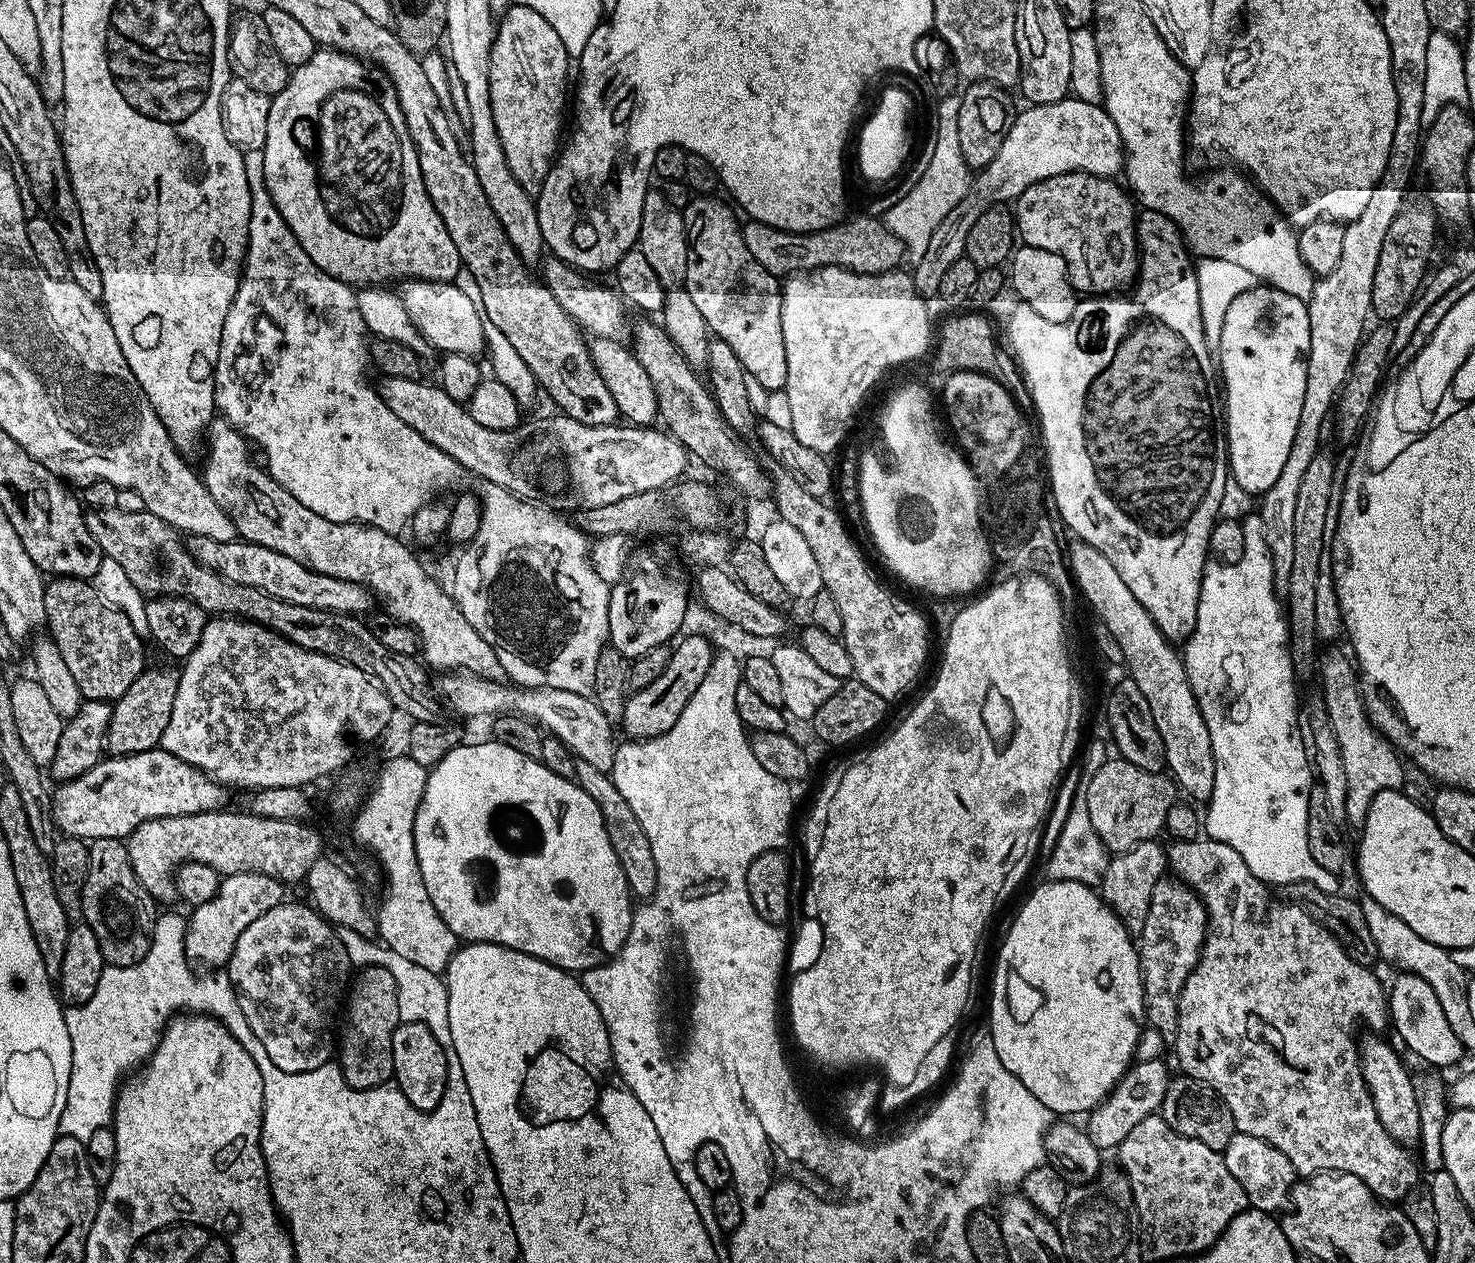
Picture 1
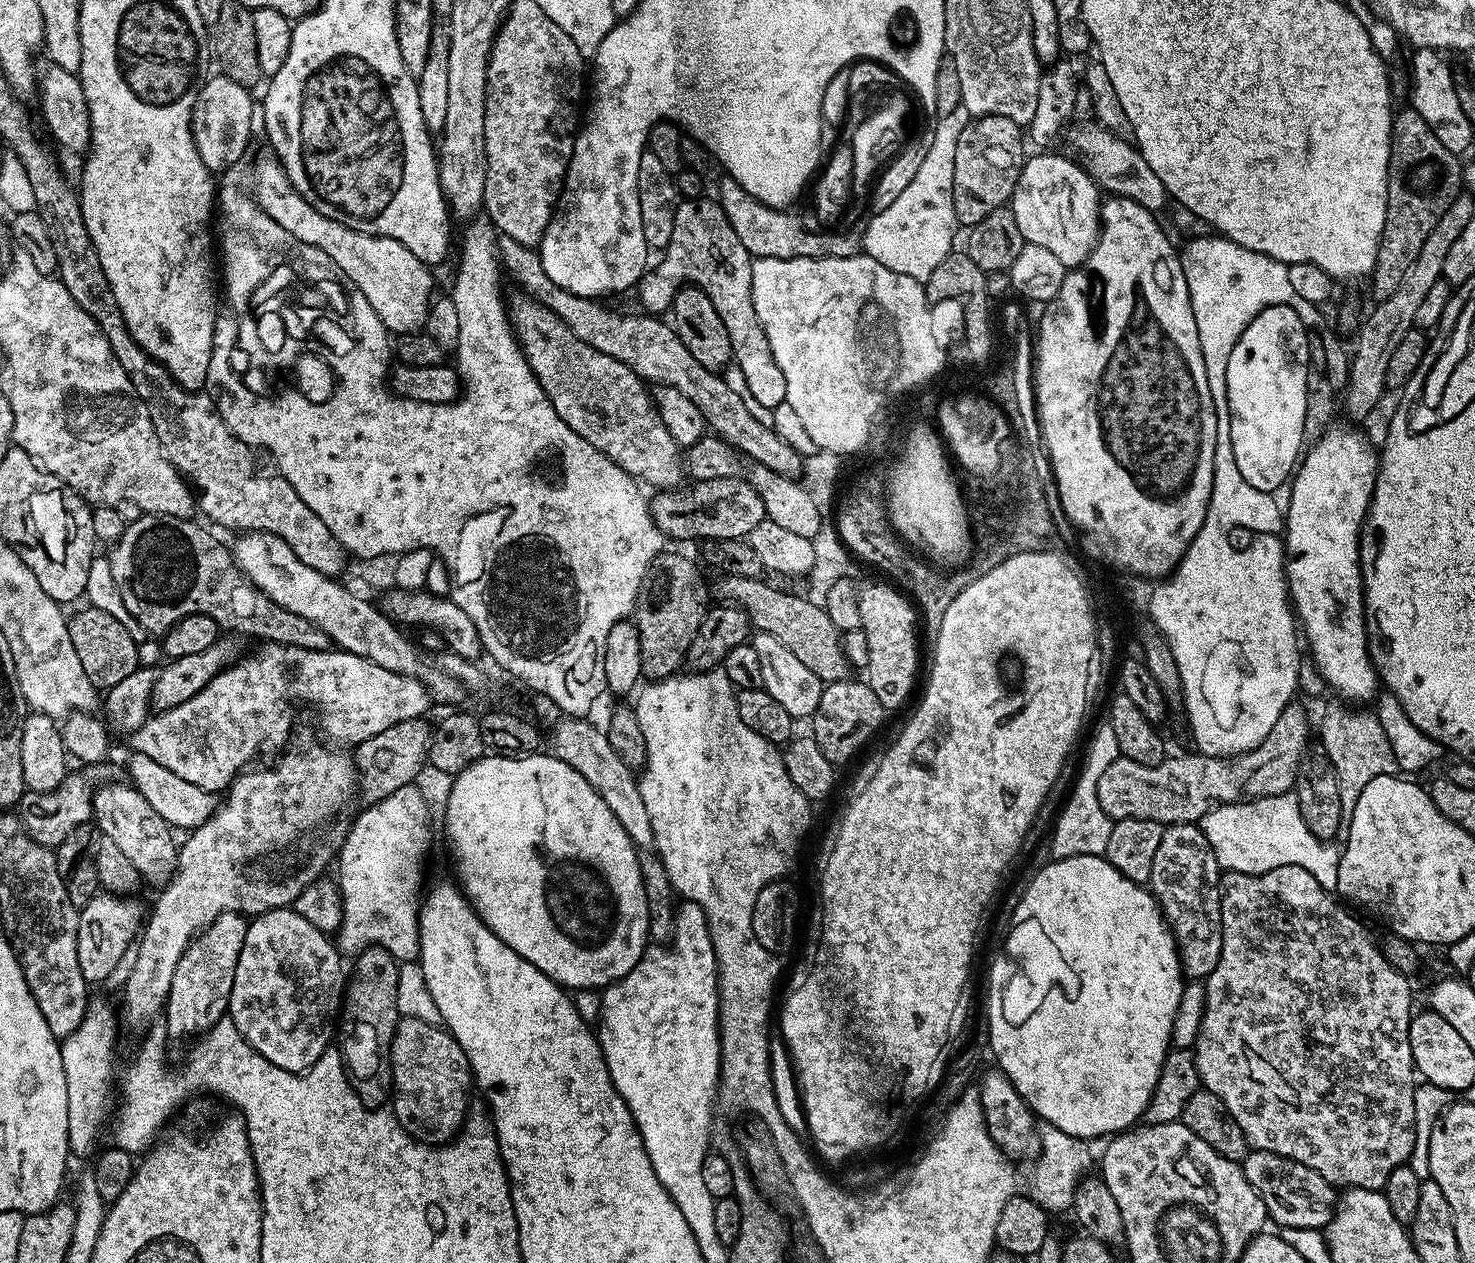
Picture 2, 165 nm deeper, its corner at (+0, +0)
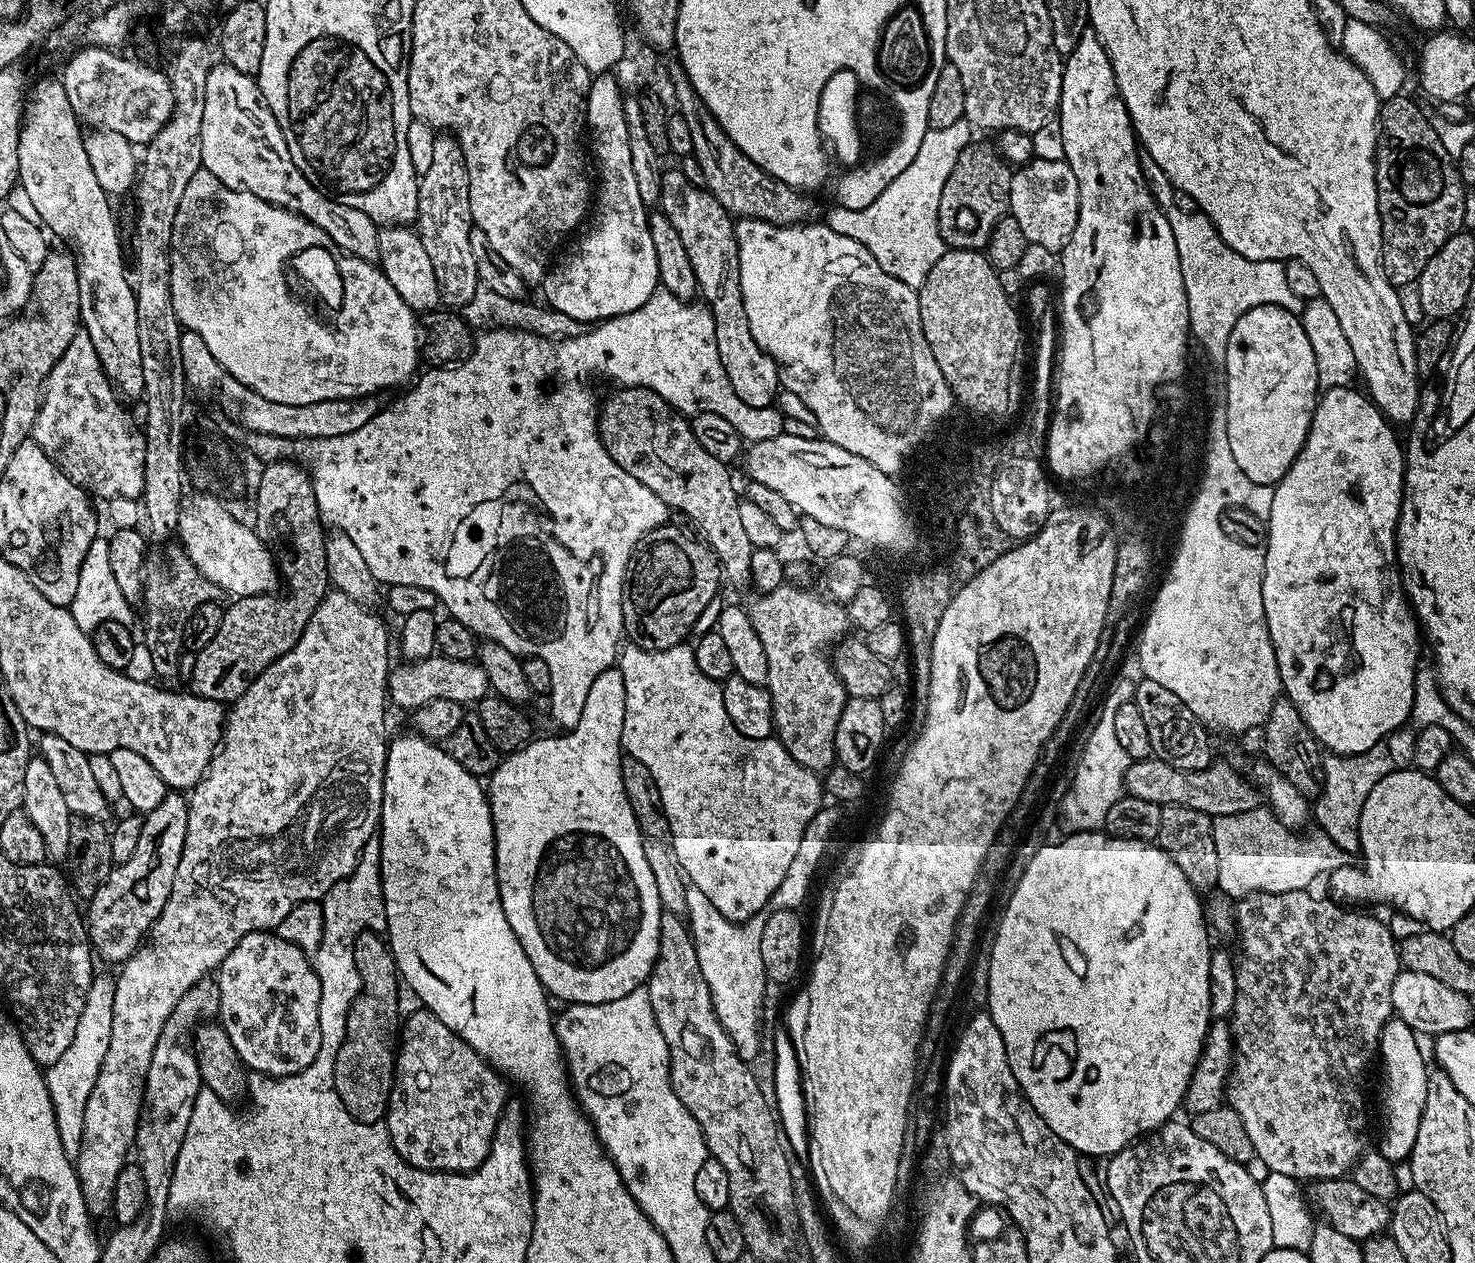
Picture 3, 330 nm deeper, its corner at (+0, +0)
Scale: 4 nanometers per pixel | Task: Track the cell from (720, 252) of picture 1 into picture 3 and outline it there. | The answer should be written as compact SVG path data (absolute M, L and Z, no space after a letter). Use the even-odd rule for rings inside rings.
M678 170L665 171L662 178L662 194L659 207L674 222L674 230L682 238L686 245L686 254L690 254L690 263L694 265L694 274L698 285L699 295L703 303L712 311L714 318L714 330L718 338L718 354L722 358L722 366L730 378L730 384L734 386L734 392L742 402L755 408L766 408L773 403L776 396L776 388L781 387L780 370L768 353L763 352L754 342L754 334L750 334L750 322L746 318L746 306L742 302L742 286L740 285L740 271L738 270L738 246L736 245L736 229L730 213L722 205L712 198L707 188L695 188L686 177Z

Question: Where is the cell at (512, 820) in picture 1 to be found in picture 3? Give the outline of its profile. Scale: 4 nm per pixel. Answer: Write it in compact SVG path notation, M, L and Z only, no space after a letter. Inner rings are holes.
M619 667L608 668L590 685L590 694L586 694L586 706L582 710L582 718L578 718L578 726L565 731L564 736L544 736L528 741L525 748L507 753L500 765L492 773L486 784L488 805L492 808L492 821L496 835L496 877L498 890L502 898L502 910L506 910L506 922L510 922L510 930L522 942L522 950L526 950L526 958L530 958L530 966L538 974L544 991L549 997L564 1000L569 1004L601 1004L614 1002L614 998L626 998L636 988L647 985L652 967L656 965L660 949L660 899L658 886L654 886L654 873L650 870L650 862L646 862L645 838L640 832L638 822L634 818L634 810L630 806L630 798L626 798L626 786L622 786L622 722L626 710L626 682L622 678Z

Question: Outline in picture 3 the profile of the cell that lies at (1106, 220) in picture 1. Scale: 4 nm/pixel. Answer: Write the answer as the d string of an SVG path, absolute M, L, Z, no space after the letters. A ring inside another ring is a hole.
M1033 158L1027 164L1017 167L1010 182L1010 214L1018 220L1022 234L1026 234L1029 244L1046 246L1046 250L1059 253L1074 226L1078 222L1078 178L1070 170L1068 161L1044 161Z

